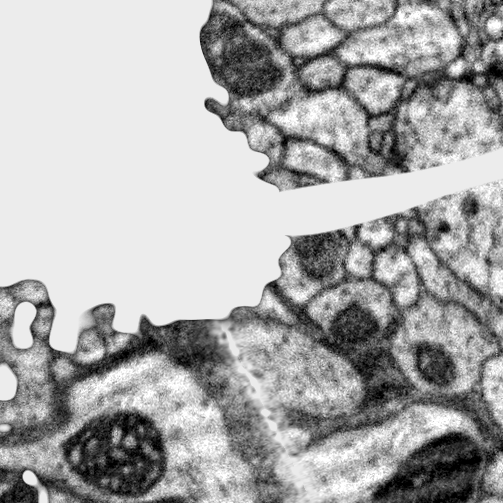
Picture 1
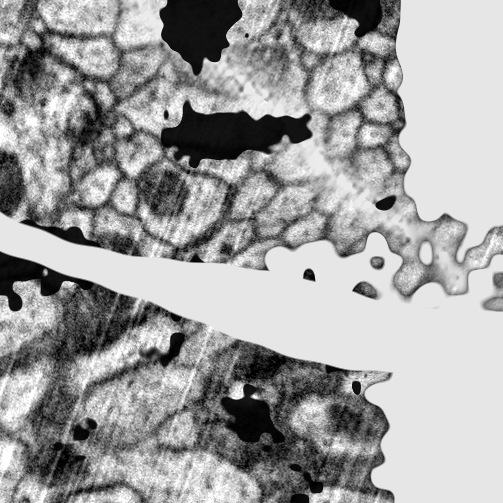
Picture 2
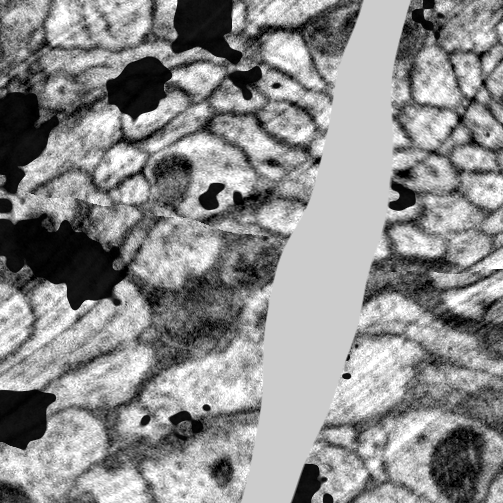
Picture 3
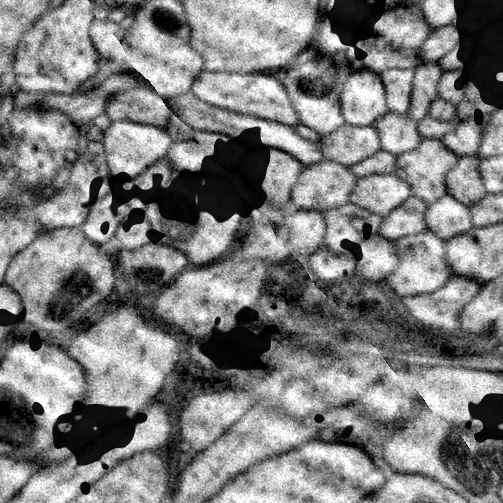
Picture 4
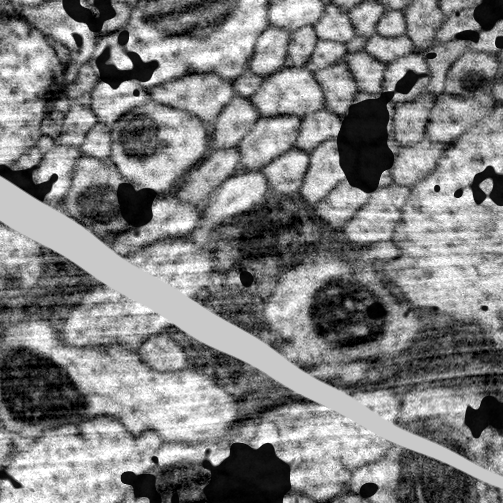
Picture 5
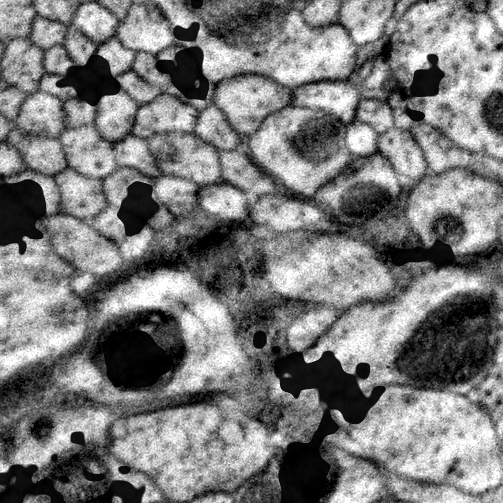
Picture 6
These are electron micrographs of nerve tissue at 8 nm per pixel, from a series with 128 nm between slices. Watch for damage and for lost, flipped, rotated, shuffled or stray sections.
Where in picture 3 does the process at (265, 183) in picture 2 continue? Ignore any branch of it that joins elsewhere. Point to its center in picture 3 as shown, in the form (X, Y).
(421, 171)

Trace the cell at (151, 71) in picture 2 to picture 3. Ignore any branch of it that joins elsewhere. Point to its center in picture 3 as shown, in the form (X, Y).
(230, 96)

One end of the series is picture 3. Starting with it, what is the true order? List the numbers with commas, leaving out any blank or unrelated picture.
3, 4, 1, 6, 5, 2

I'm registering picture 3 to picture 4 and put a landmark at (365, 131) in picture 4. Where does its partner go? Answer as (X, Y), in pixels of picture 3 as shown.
(442, 119)

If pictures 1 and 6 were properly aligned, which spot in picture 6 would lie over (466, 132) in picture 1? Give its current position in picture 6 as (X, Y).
(455, 34)

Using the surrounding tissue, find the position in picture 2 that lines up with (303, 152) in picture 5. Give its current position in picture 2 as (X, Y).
(332, 210)

